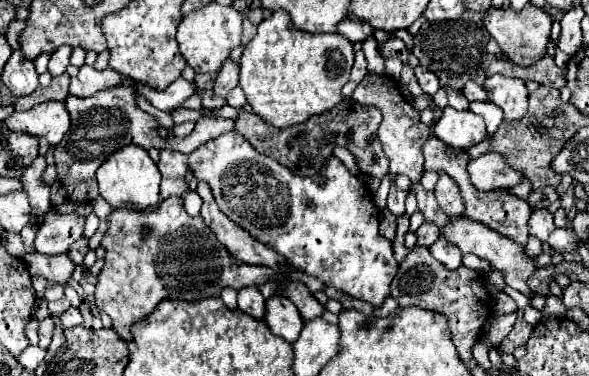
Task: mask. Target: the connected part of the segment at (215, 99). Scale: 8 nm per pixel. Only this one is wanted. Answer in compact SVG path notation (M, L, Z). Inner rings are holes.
M197 89L196 94L198 95L203 94L203 98L201 98L201 100L202 100L202 106L205 108L210 109L221 108L222 106L224 106L224 104L227 104L226 99L216 96L212 90L202 91L201 89Z

